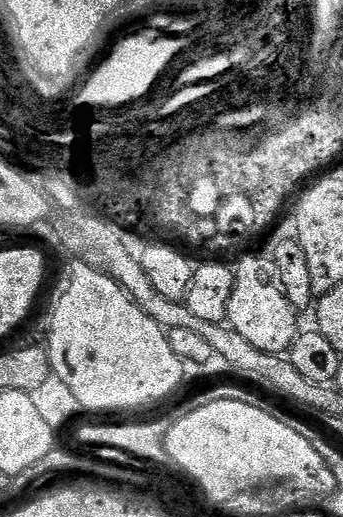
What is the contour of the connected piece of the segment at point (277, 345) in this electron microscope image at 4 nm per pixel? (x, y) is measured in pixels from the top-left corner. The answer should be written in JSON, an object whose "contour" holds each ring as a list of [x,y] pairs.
{"contour":[[[249,254],[235,262],[233,275],[235,288],[231,292],[228,325],[235,332],[239,332],[239,336],[243,336],[247,344],[255,344],[255,348],[268,354],[284,355],[298,336],[299,314],[287,300],[285,291],[281,289],[272,257],[260,258],[257,254]]]}

